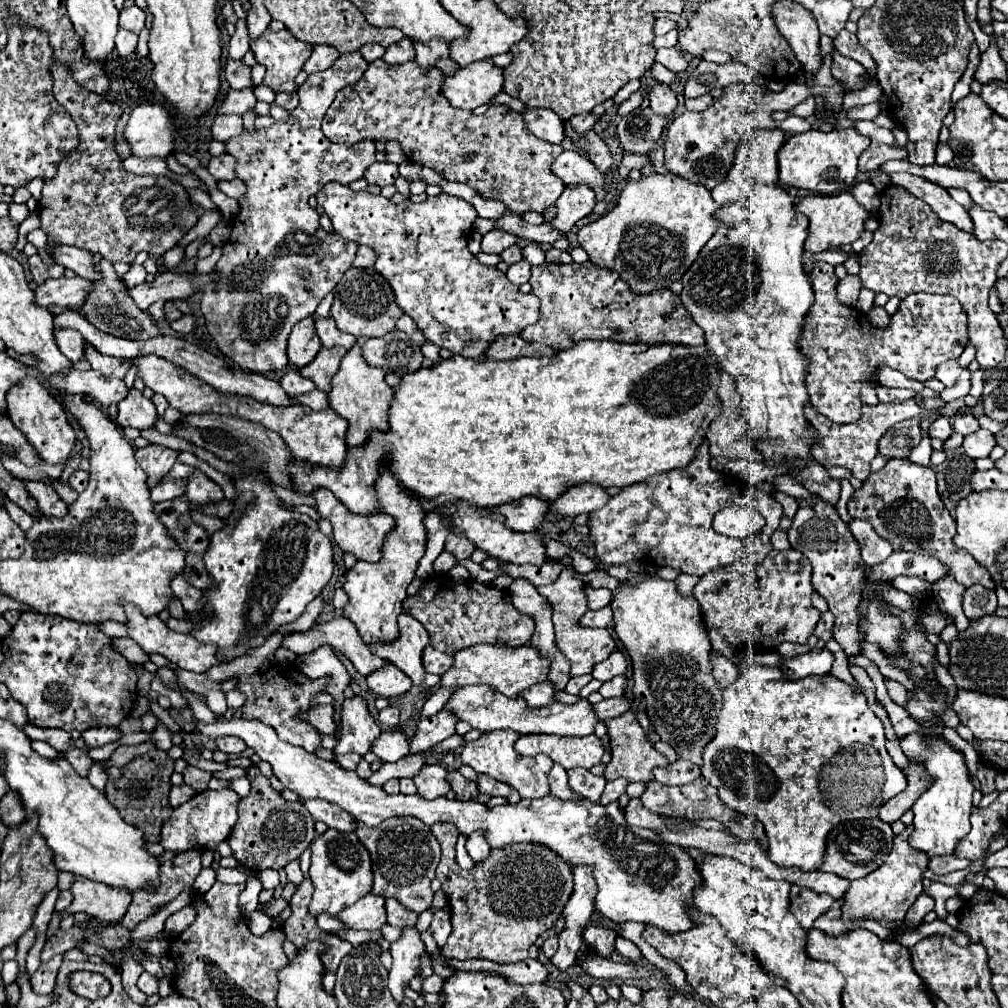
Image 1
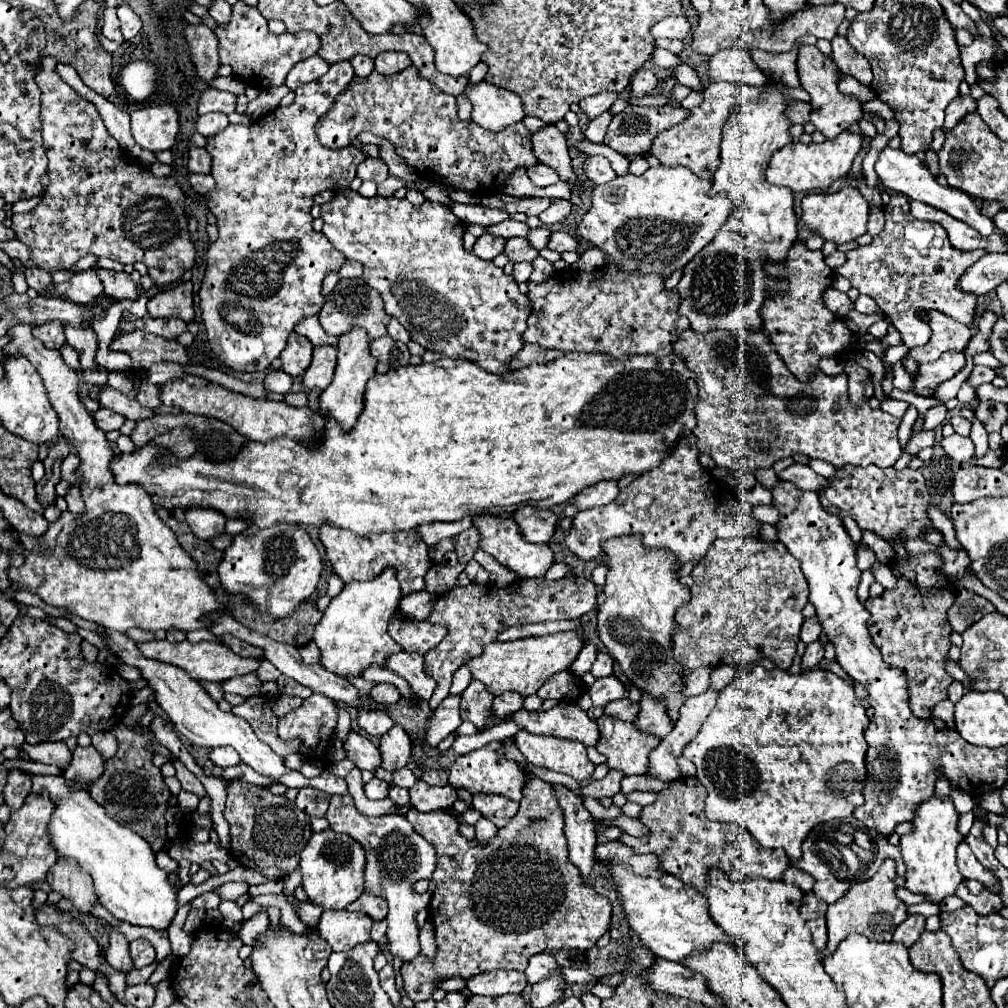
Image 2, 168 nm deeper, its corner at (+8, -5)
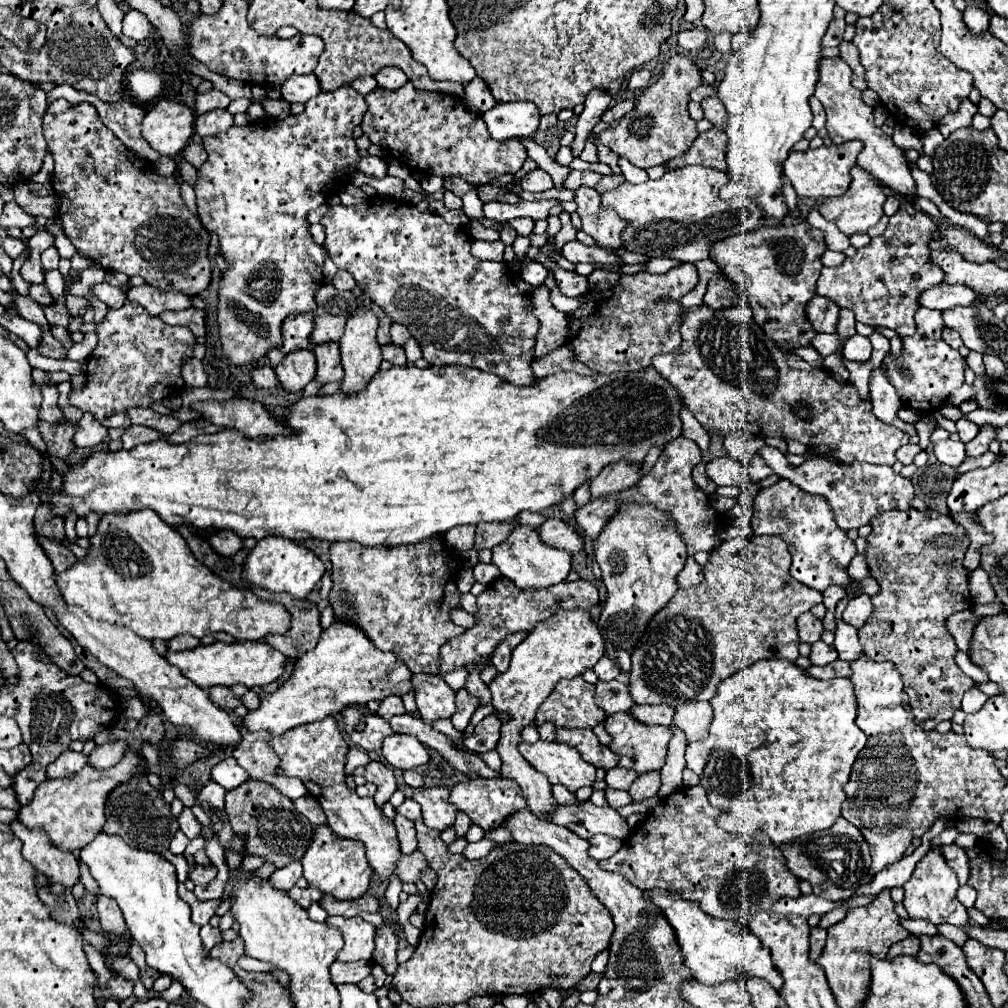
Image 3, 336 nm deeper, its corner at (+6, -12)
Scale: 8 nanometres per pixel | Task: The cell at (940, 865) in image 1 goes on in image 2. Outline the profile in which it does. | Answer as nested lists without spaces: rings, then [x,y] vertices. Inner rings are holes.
[[[966,843],[958,845],[958,869],[964,875],[964,879],[976,879],[982,885],[986,885],[988,889],[998,885],[998,879],[994,877],[994,873],[988,871],[986,867],[982,867],[982,863],[974,857],[974,853],[970,851],[970,847]]]

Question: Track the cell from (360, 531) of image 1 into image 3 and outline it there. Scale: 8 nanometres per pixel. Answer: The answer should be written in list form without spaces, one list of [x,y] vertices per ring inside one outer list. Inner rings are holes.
[[[432,536],[424,542],[418,542],[418,544],[404,544],[404,546],[396,546],[396,548],[368,548],[368,546],[362,546],[362,544],[356,544],[356,542],[336,542],[330,546],[330,560],[332,560],[332,590],[330,590],[330,596],[328,596],[328,602],[330,602],[330,608],[334,610],[334,618],[340,620],[340,622],[350,622],[350,624],[356,624],[370,640],[372,644],[382,650],[382,652],[394,652],[408,668],[412,674],[438,674],[440,672],[440,648],[442,644],[446,644],[452,636],[460,636],[464,632],[464,628],[456,626],[452,620],[450,620],[450,612],[454,608],[460,608],[460,590],[456,586],[456,572],[448,566],[448,558],[452,558],[452,550],[448,548],[444,536]]]

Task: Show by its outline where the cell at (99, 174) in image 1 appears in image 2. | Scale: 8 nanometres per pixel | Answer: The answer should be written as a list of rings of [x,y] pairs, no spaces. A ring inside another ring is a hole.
[[[42,57],[40,59],[40,69],[36,71],[36,83],[38,87],[42,89],[42,135],[44,135],[44,149],[46,149],[46,155],[48,155],[48,177],[50,177],[50,185],[48,189],[44,191],[44,195],[40,195],[40,203],[28,211],[28,213],[14,213],[12,215],[12,229],[16,231],[16,237],[30,249],[30,257],[32,261],[36,263],[38,269],[44,269],[48,273],[52,271],[66,271],[70,269],[80,257],[88,255],[88,253],[94,253],[96,257],[108,257],[108,259],[114,259],[122,265],[128,265],[128,263],[136,263],[136,261],[142,261],[146,263],[148,267],[148,273],[150,277],[154,279],[154,283],[158,285],[164,285],[164,283],[172,283],[176,281],[178,277],[184,275],[184,271],[188,271],[192,265],[194,265],[194,245],[190,241],[190,235],[188,235],[188,221],[186,221],[186,215],[184,215],[184,193],[180,191],[180,187],[176,185],[176,181],[172,177],[164,177],[164,179],[158,179],[154,177],[150,171],[146,171],[142,165],[136,165],[132,163],[126,153],[118,147],[118,141],[108,133],[98,109],[86,101],[82,95],[78,95],[68,83],[62,81],[62,77],[56,73],[56,59],[54,57]]]

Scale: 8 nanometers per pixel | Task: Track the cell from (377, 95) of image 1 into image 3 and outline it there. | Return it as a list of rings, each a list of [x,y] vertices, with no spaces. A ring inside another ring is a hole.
[[[408,82],[396,92],[376,88],[376,92],[366,96],[366,102],[368,112],[360,126],[370,142],[382,146],[412,170],[436,176],[462,176],[472,186],[484,186],[496,176],[518,172],[528,158],[520,140],[492,140],[484,120],[468,112],[458,96],[416,90]]]

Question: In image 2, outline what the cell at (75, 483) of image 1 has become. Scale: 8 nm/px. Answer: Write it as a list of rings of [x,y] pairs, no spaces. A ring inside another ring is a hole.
[[[70,487],[68,493],[66,493],[66,501],[68,501],[68,509],[70,511],[74,511],[74,513],[82,513],[84,511],[84,499],[82,499],[80,489]]]

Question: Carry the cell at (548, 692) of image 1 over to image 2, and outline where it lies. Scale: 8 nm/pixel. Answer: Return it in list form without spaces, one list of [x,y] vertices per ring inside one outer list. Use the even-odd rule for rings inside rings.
[[[506,691],[506,693],[502,693],[502,695],[498,695],[494,699],[494,717],[496,719],[504,719],[510,713],[522,709],[522,703],[524,703],[524,697],[520,693]]]

